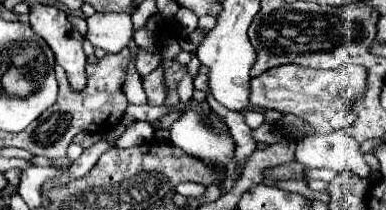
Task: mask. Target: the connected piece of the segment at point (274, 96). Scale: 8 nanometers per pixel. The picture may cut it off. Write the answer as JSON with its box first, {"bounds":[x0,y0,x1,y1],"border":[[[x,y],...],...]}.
{"bounds":[249,64,365,132],"border":[[[295,64],[277,66],[267,70],[265,74],[251,80],[249,88],[249,104],[253,108],[271,108],[283,114],[295,114],[301,120],[315,126],[319,132],[331,132],[337,128],[349,128],[355,120],[355,112],[345,106],[345,102],[337,96],[341,90],[353,90],[361,94],[365,90],[365,68],[357,64],[341,66],[339,70],[315,70],[315,68],[301,68]]]}

